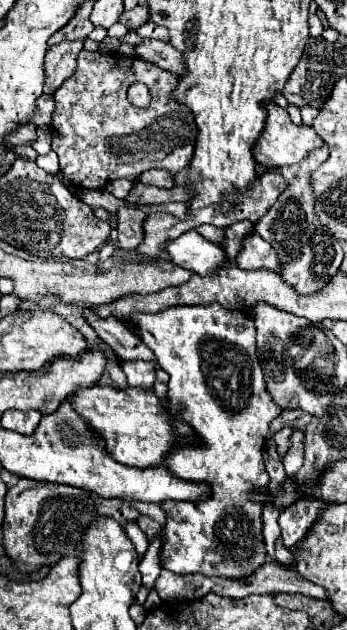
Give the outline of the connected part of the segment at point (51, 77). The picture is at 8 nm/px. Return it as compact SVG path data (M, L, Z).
M63 41L47 51L43 93L55 93L55 89L75 73L75 59L81 49L83 41Z

